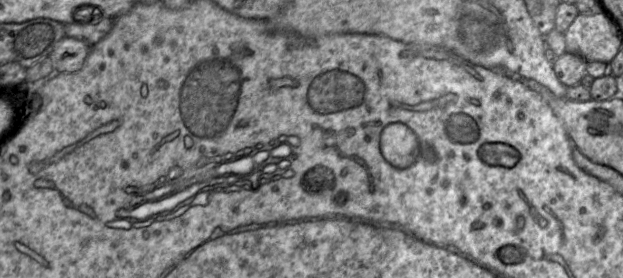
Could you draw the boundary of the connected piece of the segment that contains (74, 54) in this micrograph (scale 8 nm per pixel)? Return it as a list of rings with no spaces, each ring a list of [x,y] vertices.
[[[64,36],[50,52],[53,69],[56,72],[76,72],[89,53],[90,46],[82,40]]]

